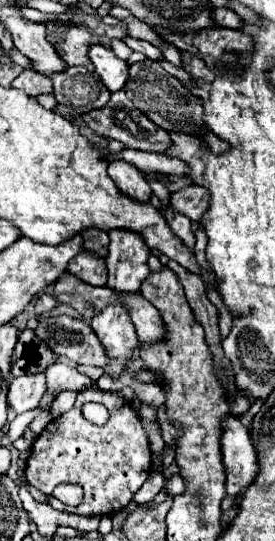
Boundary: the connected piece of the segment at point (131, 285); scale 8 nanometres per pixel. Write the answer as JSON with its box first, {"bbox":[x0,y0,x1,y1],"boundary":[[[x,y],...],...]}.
{"bbox":[105,231,149,293],"boundary":[[[111,231],[109,233],[109,255],[107,255],[107,283],[105,287],[125,293],[141,293],[141,283],[149,277],[147,265],[149,247],[137,233]]]}

